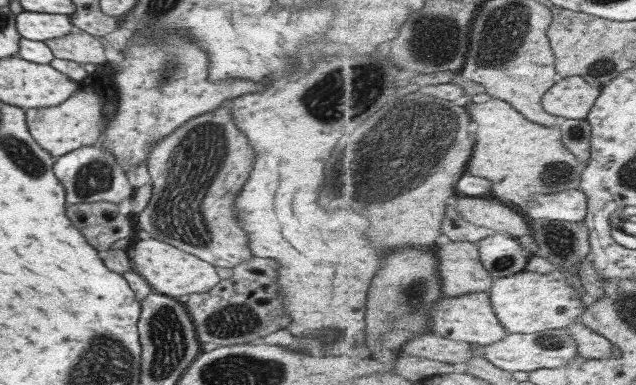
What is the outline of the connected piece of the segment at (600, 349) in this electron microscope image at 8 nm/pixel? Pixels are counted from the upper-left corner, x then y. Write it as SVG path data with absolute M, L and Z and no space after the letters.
M582 320L566 328L579 344L582 357L602 360L603 358L614 358L617 344L608 337L592 330Z

